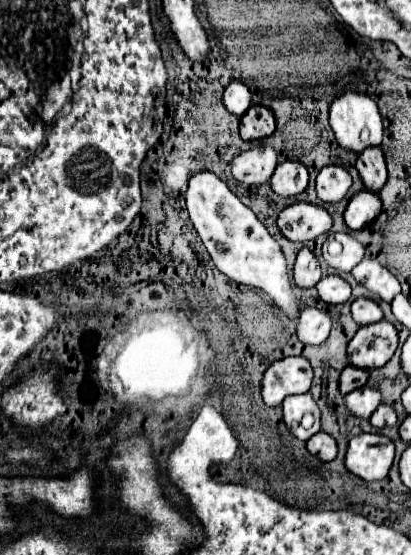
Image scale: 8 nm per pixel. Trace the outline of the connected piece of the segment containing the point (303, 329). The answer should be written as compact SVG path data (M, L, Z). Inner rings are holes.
M303 307L299 325L297 325L297 337L305 345L319 345L327 339L331 331L331 319L325 311L317 307Z

